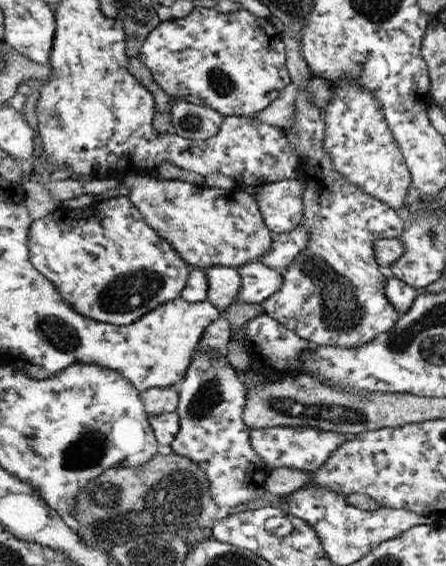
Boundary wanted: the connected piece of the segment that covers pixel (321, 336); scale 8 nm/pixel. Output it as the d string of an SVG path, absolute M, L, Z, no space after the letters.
M305 83L303 87L299 87L296 92L296 122L294 126L290 128L283 128L283 132L288 138L288 141L291 144L291 148L295 150L298 154L300 160L300 166L298 169L298 178L304 182L304 204L305 211L303 214L303 225L310 232L310 242L308 242L308 247L305 251L298 255L298 258L290 264L289 267L281 271L283 282L281 288L275 291L270 297L267 297L262 302L262 307L264 308L264 313L270 317L274 317L275 320L278 320L282 325L285 325L288 329L291 329L293 332L298 333L300 337L306 338L308 341L319 346L336 346L337 348L349 348L351 346L363 346L364 343L372 342L375 338L378 338L382 332L389 332L394 328L398 323L399 311L395 308L395 304L391 300L387 300L386 295L386 280L385 276L379 272L379 267L377 266L377 257L374 255L374 242L380 238L397 238L401 237L405 232L405 226L403 225L403 220L399 218L395 208L391 207L387 203L377 200L374 196L371 196L370 193L363 192L362 188L359 188L356 184L349 182L344 179L344 176L341 176L333 167L330 158L330 154L326 152L324 148L325 143L325 132L326 124L322 119L323 109L319 108L318 105L312 103L310 100L310 91L309 83Z

